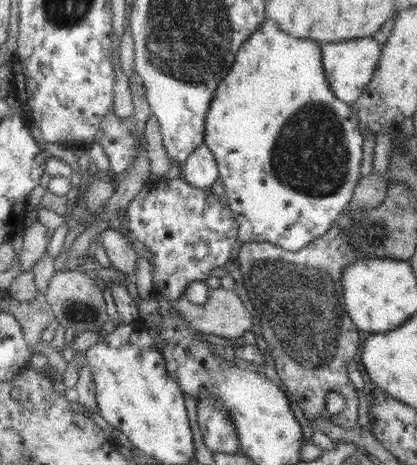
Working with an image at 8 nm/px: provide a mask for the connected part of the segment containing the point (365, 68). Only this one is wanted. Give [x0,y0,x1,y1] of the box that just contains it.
[320,37,381,103]

